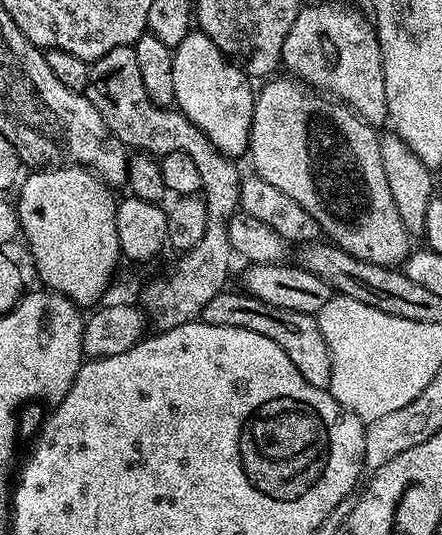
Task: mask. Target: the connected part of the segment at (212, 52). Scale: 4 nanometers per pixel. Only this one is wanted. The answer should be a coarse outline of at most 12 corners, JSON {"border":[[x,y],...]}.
{"border":[[210,36],[174,47],[175,105],[227,158],[247,155],[248,75]]}

